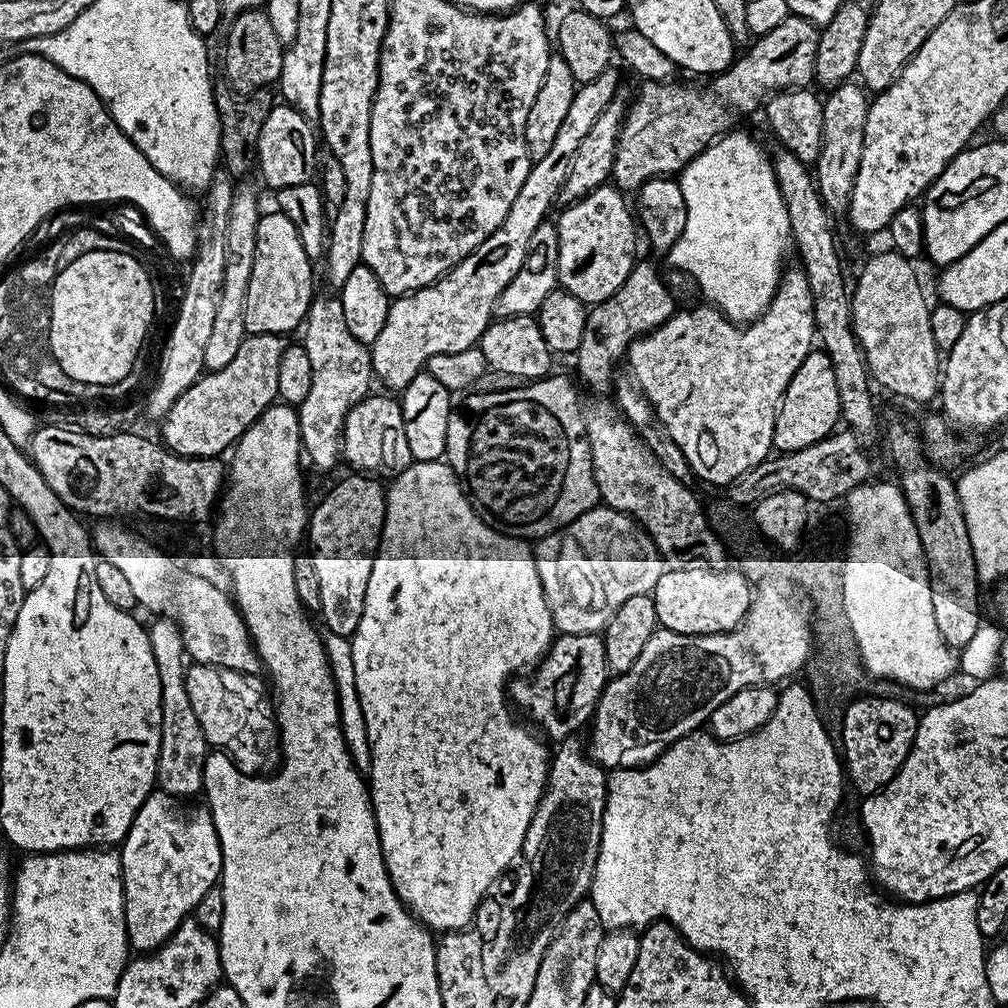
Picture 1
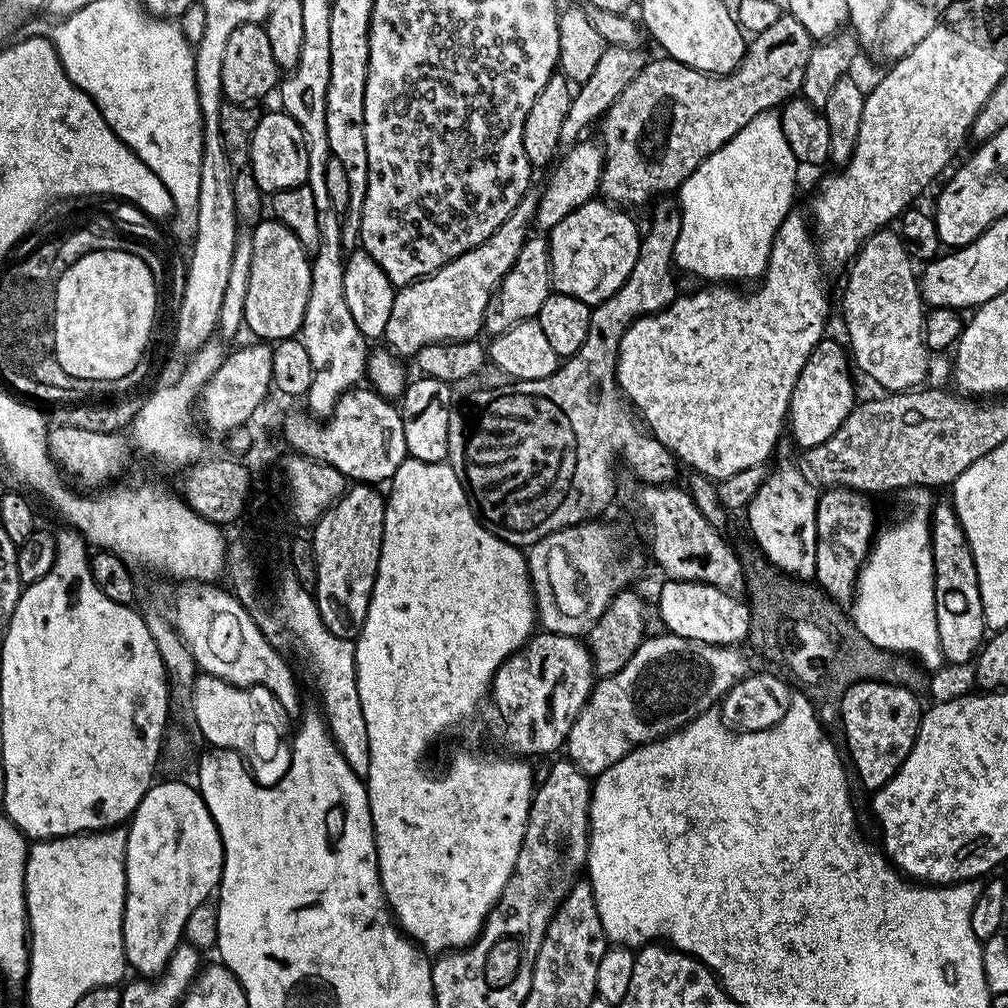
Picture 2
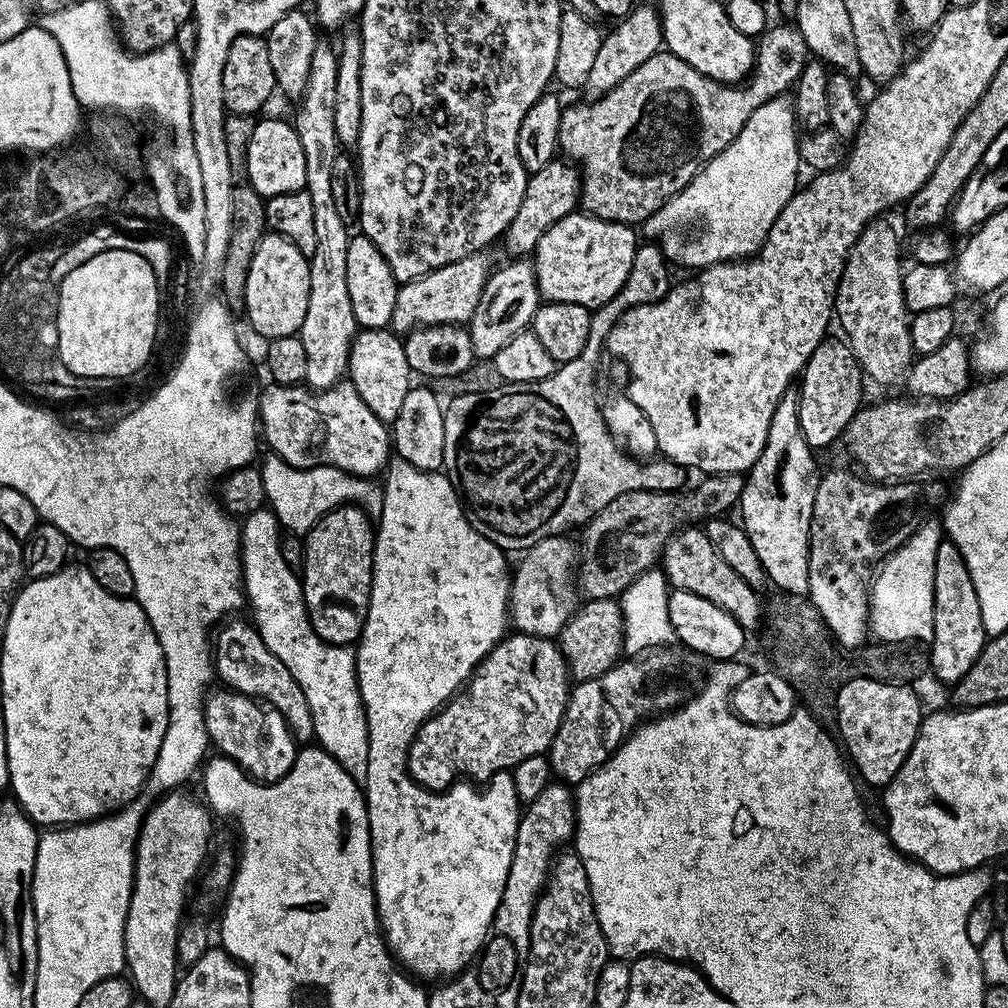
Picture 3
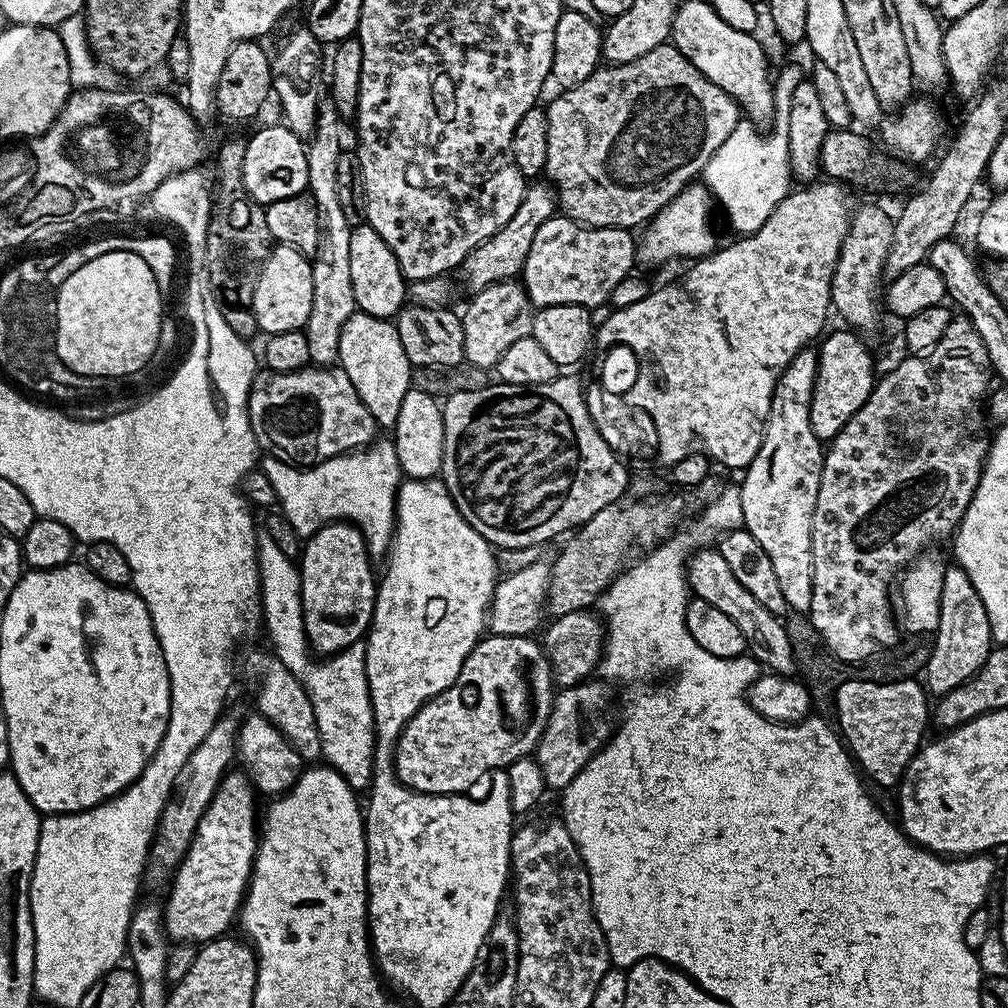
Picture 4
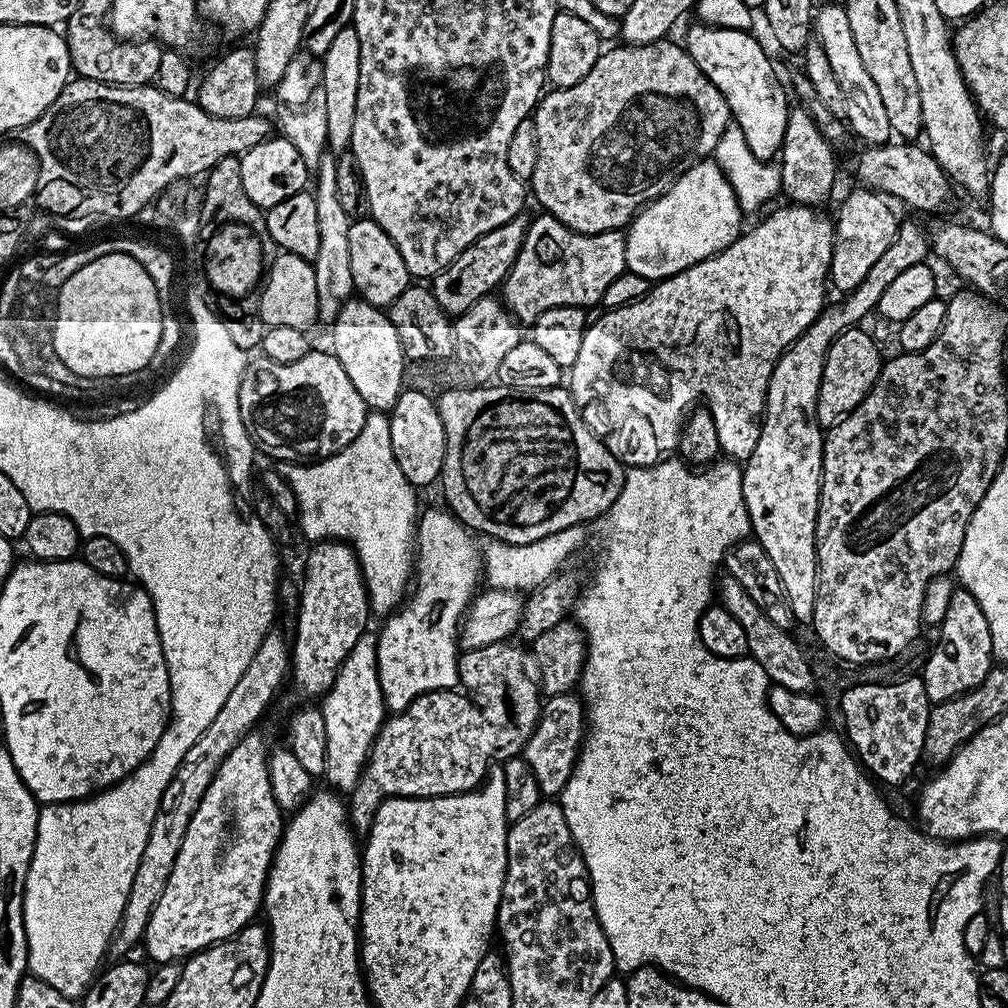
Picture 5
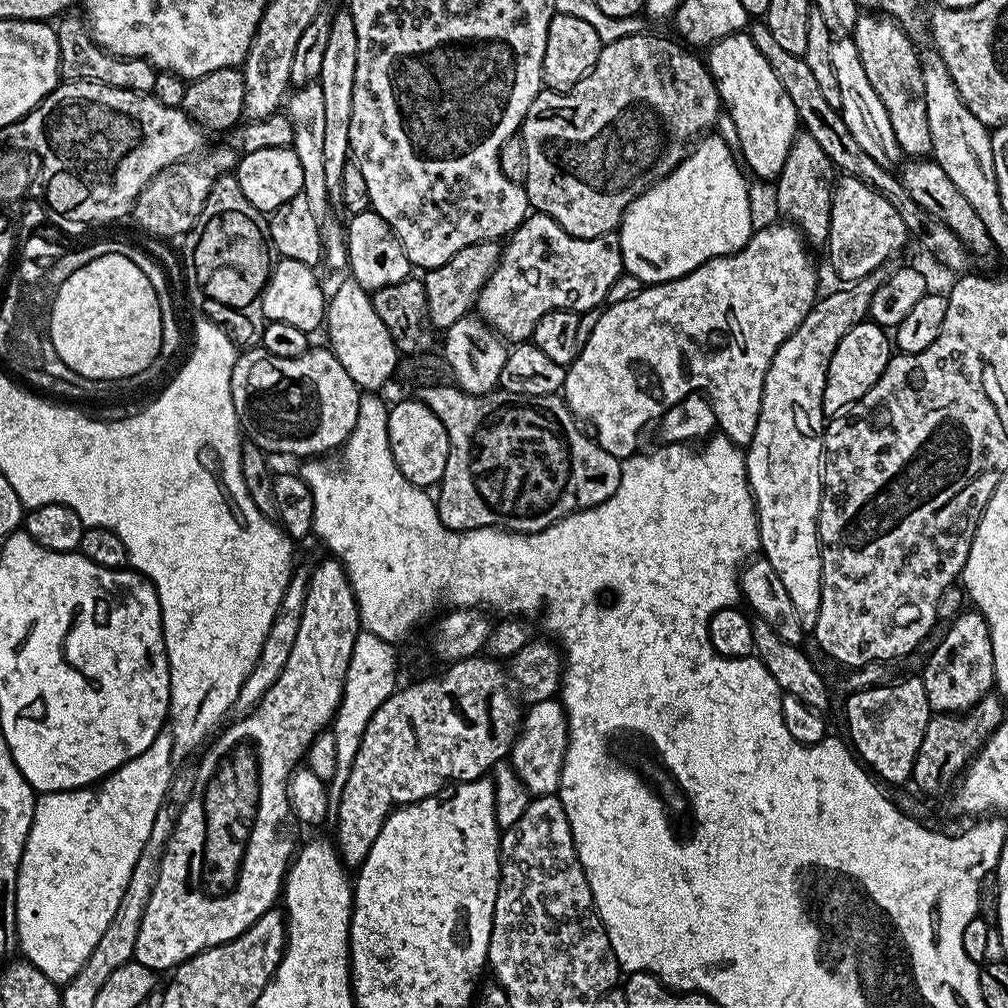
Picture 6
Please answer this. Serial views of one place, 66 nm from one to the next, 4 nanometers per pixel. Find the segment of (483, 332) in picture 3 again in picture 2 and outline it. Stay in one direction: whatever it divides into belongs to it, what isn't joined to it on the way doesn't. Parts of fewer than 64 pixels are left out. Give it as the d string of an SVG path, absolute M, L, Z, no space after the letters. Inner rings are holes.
M540 234L529 235L514 266L510 266L486 306L483 331L488 332L489 337L498 336L518 322L535 318L542 310L542 302L546 302L552 291L552 259L548 253L548 241Z

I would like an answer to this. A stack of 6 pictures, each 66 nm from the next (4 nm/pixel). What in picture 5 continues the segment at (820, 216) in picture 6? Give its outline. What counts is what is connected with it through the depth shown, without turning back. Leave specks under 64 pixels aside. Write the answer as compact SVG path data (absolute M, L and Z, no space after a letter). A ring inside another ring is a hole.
M796 106L786 118L786 134L778 157L780 169L780 192L788 195L793 204L804 204L808 208L819 209L832 196L832 187L836 184L837 153L822 138L818 122L808 113L807 107ZM800 107L800 108L796 108Z

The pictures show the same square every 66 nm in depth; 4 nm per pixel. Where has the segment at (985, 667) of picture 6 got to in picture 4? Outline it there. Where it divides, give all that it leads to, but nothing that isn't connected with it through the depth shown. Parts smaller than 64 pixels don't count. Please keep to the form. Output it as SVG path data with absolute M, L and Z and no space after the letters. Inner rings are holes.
M945 567L940 617L931 646L932 653L926 665L926 688L936 698L945 696L970 679L984 665L994 647L990 622L986 618L986 606L982 606L982 598L978 598L974 582L970 582L962 567Z

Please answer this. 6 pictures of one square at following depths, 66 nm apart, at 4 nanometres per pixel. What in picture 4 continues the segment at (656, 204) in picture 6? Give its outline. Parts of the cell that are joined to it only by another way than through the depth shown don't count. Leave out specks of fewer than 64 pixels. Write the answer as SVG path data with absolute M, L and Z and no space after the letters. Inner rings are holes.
M693 182L688 185L687 188L682 189L676 195L671 202L669 202L666 207L664 207L661 212L659 212L658 215L652 217L651 220L648 221L646 227L643 229L644 232L644 241L641 239L639 243L636 245L636 260L639 261L639 263L644 264L668 264L671 262L671 260L680 260L683 258L683 256L692 256L691 258L703 258L706 256L712 255L713 252L716 251L718 247L718 241L716 241L716 236L714 233L712 233L712 200L714 204L714 196L711 191L703 183L700 182Z

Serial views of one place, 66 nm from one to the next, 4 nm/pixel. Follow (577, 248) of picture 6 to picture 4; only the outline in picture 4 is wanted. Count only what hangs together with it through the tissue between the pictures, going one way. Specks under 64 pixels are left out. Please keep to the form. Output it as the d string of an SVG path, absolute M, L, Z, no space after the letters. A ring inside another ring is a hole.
M557 214L538 229L530 254L526 254L522 283L537 309L559 304L580 304L595 309L631 270L636 260L637 241L626 228L585 228L569 216Z

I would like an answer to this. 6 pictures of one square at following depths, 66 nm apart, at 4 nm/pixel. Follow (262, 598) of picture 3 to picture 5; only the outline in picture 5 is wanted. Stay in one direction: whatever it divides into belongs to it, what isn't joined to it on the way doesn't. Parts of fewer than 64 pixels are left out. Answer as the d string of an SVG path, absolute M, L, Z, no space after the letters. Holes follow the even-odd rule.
M365 632L343 660L339 673L328 692L321 699L320 709L326 727L327 770L325 781L334 792L351 795L368 761L372 744L386 719L384 695L377 672L376 636Z

